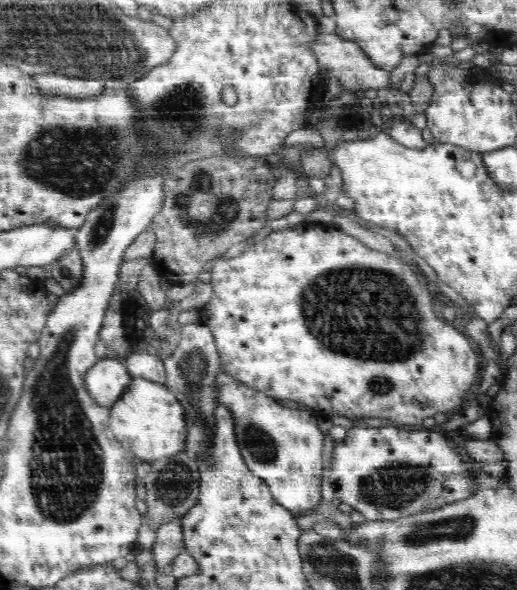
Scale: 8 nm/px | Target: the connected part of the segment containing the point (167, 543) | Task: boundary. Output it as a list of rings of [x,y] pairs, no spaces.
[[[181,518],[160,524],[157,527],[157,537],[151,547],[158,574],[168,571],[168,567],[182,549],[184,549],[184,541]]]

